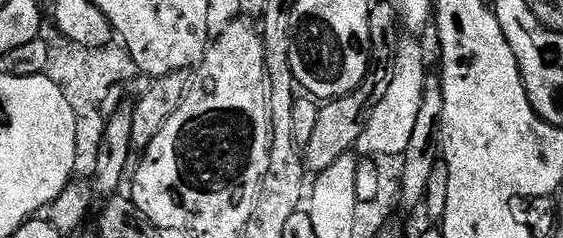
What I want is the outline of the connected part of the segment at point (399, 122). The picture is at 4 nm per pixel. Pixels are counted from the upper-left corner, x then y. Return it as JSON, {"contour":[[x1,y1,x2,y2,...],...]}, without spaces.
{"contour":[[404,36,395,52,395,64,391,67,389,91,373,107,373,115,369,115,369,123,365,131,361,131,361,139,357,139,354,152,363,159,380,159,379,157,398,158,409,147,409,139,413,139,413,126,417,124,417,111,421,111,421,99,425,91,425,79,429,75,427,61,423,58,423,49,416,38]]}

